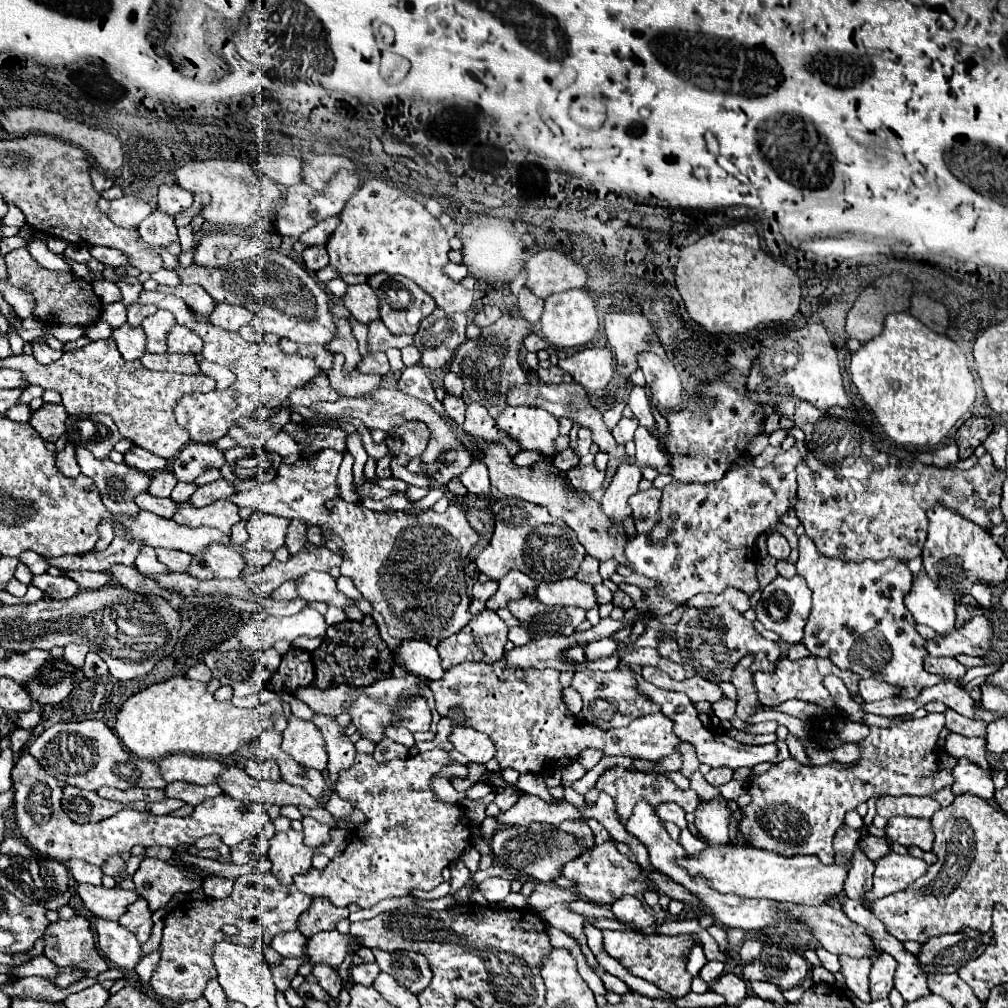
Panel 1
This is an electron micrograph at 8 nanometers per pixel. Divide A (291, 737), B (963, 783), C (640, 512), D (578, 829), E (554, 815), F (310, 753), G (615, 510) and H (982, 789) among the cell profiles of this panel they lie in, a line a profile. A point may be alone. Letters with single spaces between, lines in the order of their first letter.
A F
B H
C
D
E
G

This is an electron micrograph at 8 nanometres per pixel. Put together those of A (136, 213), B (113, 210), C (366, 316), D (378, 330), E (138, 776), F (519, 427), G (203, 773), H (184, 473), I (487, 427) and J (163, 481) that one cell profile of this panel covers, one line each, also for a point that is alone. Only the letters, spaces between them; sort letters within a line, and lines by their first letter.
A B
C
D
E
F
G
H
I
J

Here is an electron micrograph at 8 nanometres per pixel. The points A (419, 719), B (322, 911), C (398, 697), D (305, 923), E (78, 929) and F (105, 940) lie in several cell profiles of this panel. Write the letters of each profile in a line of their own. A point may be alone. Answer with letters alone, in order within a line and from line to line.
A C
B D
E
F

